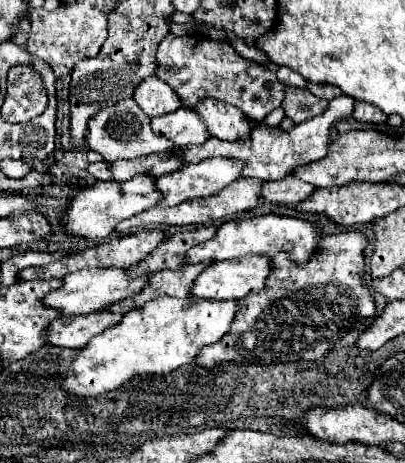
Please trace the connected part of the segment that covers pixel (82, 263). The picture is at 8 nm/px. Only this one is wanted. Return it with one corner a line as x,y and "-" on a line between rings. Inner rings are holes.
159,229
151,231
137,231
125,237
111,237
109,241
103,241
91,249
79,251
77,255
71,255
65,265
69,271
85,269
85,267
121,267
129,269
137,261
145,259
159,243
163,243
167,235

